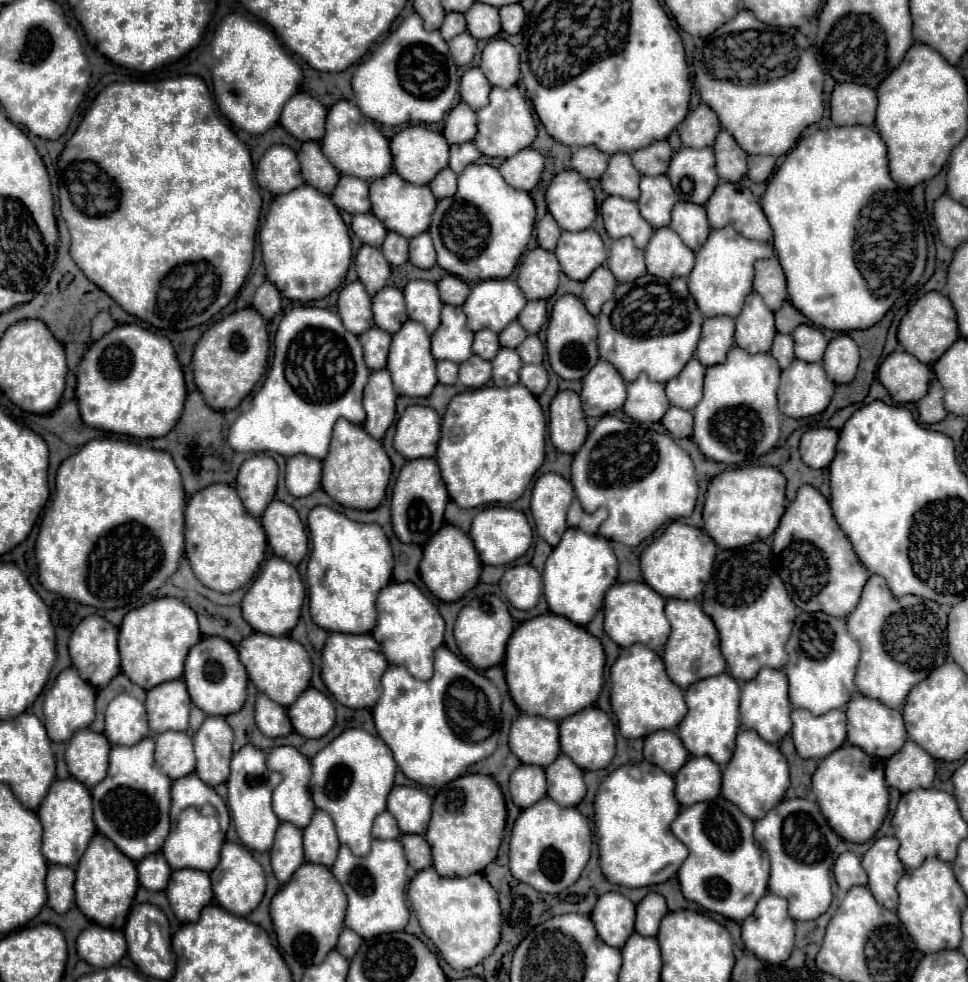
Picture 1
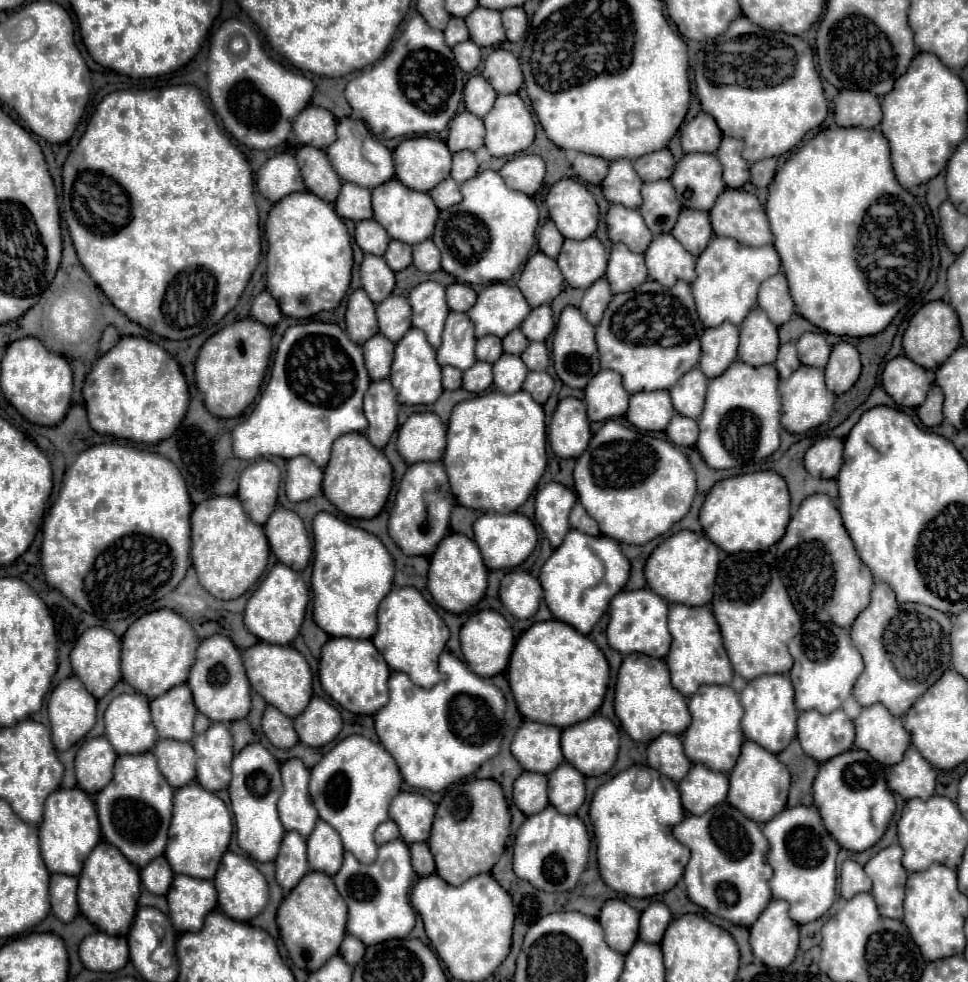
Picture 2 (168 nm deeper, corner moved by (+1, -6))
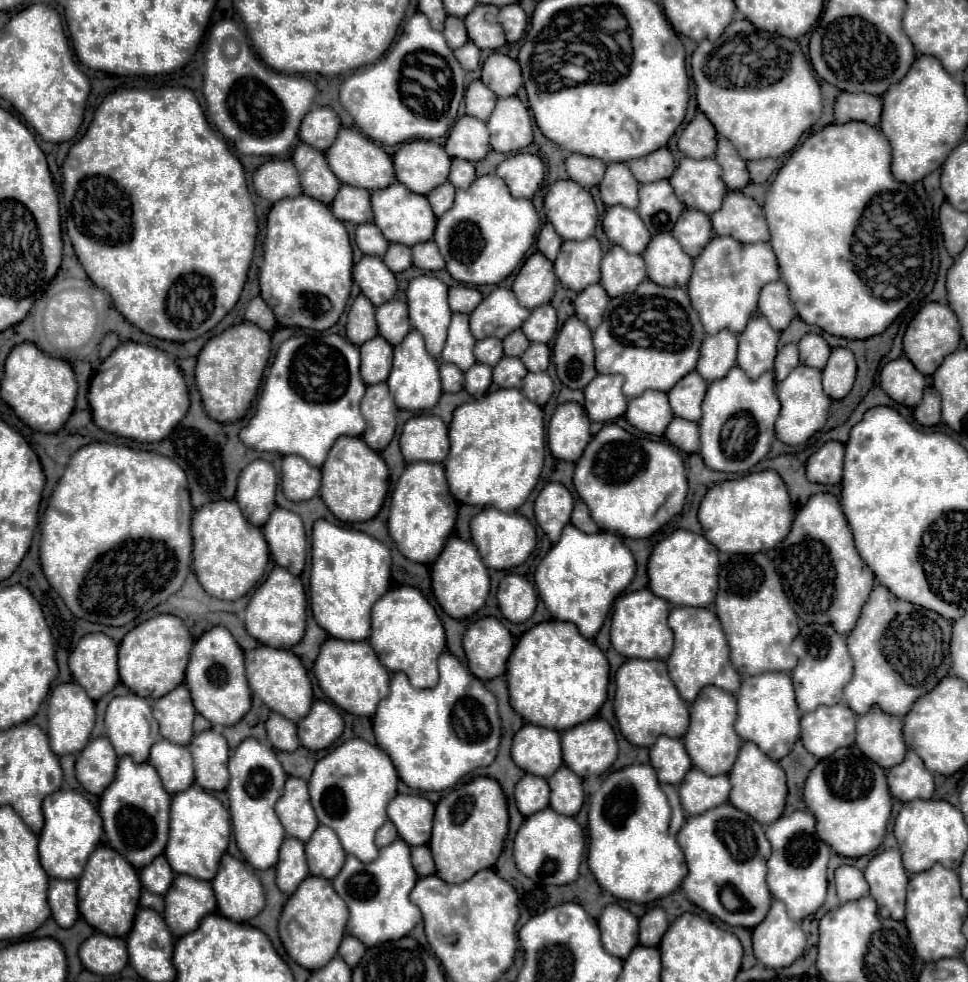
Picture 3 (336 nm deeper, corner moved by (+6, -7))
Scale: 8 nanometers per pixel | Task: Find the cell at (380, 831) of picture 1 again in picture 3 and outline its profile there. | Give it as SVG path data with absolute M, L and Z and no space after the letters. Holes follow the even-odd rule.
M385 822L385 824L379 828L375 842L377 842L377 846L381 848L381 846L391 844L395 838L397 838L397 828L393 826L393 822Z

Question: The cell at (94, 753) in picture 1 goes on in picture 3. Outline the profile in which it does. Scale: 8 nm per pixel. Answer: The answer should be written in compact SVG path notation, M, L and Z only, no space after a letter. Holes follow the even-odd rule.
M105 736L93 738L89 742L89 746L85 746L85 750L77 756L77 764L75 764L77 780L81 782L81 786L87 792L101 796L101 792L115 778L117 760L119 758L117 758L109 738L105 738Z

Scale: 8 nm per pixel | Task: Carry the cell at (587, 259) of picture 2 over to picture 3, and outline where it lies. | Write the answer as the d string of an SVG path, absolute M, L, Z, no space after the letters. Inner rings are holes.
M597 238L583 242L563 242L555 260L555 274L569 290L581 292L585 286L599 282L599 262L603 258Z

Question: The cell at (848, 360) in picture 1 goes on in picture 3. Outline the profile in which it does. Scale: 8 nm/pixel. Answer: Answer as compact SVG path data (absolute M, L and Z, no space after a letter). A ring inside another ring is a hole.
M833 348L829 362L823 370L823 390L827 396L841 400L845 398L855 382L855 358L849 348Z

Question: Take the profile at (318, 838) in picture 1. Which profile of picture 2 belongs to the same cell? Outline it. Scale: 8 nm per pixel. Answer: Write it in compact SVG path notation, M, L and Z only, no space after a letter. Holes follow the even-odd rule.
M318 821L312 835L306 839L308 845L308 865L312 871L322 871L334 875L342 865L342 841L338 833L326 823Z

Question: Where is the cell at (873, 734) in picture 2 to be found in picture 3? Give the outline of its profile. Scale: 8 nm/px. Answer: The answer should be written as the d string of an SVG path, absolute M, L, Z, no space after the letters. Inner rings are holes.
M873 708L857 720L857 746L869 760L893 768L903 762L907 752L901 728L901 718Z

